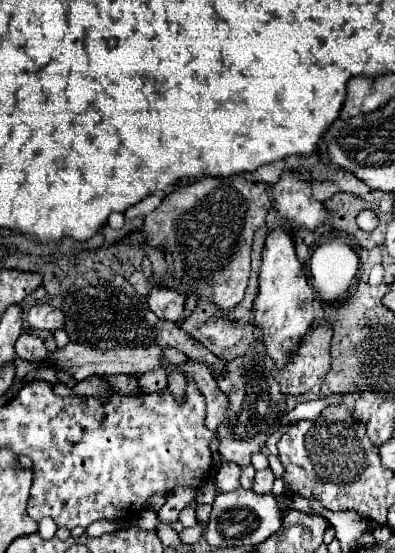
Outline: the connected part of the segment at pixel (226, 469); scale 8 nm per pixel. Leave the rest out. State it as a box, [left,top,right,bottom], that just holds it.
[216,461,240,493]

